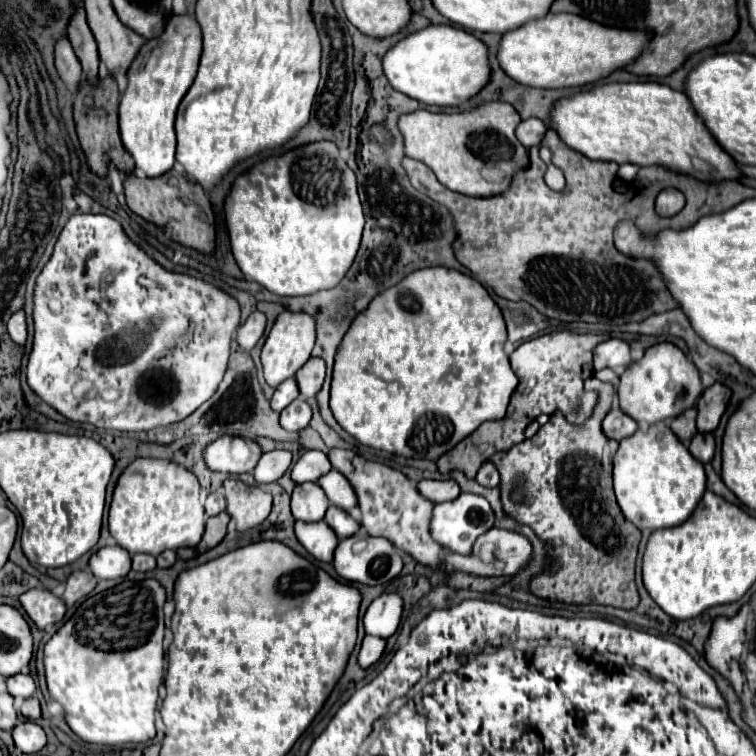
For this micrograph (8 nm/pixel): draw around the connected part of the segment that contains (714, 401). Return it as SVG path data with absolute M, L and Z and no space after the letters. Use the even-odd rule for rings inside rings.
M716 382L712 384L710 388L706 388L698 400L698 430L700 432L712 432L716 430L724 410L726 410L726 404L728 404L728 398L730 398L730 390Z

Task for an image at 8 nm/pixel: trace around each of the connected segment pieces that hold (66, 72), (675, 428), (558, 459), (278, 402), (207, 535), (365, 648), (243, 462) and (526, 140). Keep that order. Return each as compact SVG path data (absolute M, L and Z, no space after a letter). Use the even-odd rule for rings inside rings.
M62 36L60 40L56 40L54 56L56 56L56 68L60 72L60 78L68 84L68 90L74 94L82 80L82 66L74 54L74 48L68 36Z
M684 412L678 420L672 420L672 432L682 440L682 444L690 444L690 438L696 434L696 422L692 412Z
M598 378L586 380L586 390L594 390L598 394L598 402L594 406L592 416L584 424L570 424L566 418L562 418L560 412L552 414L550 420L524 442L512 446L510 450L494 454L490 460L498 466L502 482L499 484L502 490L502 506L504 510L514 516L518 522L528 524L546 544L548 554L560 558L562 566L556 574L542 574L532 580L530 590L548 600L558 600L566 604L606 604L630 610L638 604L638 590L634 584L634 560L638 552L640 542L640 530L634 528L624 518L624 536L622 536L622 510L616 504L616 496L612 490L612 458L618 450L618 442L610 440L602 432L602 420L610 410L614 386L600 382ZM516 478L522 478L522 484L516 484ZM520 488L526 502L514 502L512 494Z
M290 378L290 380L284 380L284 382L276 388L270 404L272 404L272 408L274 408L276 412L282 412L282 410L284 410L292 400L296 400L298 396L300 396L300 392L298 392L296 378Z
M204 507L204 522L206 522L206 524L204 524L204 531L206 525L206 532L204 532L204 536L202 534L202 540L200 540L200 544L198 544L198 552L200 552L200 554L206 552L206 550L210 550L210 548L214 548L216 544L222 542L222 538L226 536L226 526L228 526L228 522L230 522L230 516L228 516L226 512L220 512L218 516L212 516L212 518L206 519Z
M366 636L364 642L362 642L362 648L360 648L360 654L358 654L358 664L362 668L368 668L370 664L374 664L382 656L384 648L386 648L386 640L384 638Z
M220 436L204 450L206 466L226 474L252 472L260 456L260 446L244 436Z
M528 118L528 120L520 122L520 126L516 130L516 136L526 148L532 148L532 146L538 146L542 142L546 130L548 128L540 118Z

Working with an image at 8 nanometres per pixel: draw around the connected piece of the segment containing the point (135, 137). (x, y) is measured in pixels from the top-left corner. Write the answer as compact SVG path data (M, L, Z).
M172 14L164 32L154 40L146 42L128 70L128 86L120 98L118 120L124 148L136 162L136 174L162 176L174 166L176 134L174 118L180 100L192 86L198 60L202 52L202 34L198 22L190 14Z

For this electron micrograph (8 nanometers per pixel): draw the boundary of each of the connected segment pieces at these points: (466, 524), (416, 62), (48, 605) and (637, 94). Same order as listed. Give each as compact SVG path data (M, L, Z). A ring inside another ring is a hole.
M462 492L456 500L450 500L446 504L436 504L430 530L432 530L434 540L438 540L442 546L446 546L458 554L470 554L474 540L480 534L494 528L494 520L496 520L496 516L490 508L490 502L484 496L478 496L472 492Z
M428 26L416 34L408 34L404 40L400 40L390 52L384 56L384 74L388 82L402 94L420 100L424 104L436 104L436 106L460 106L466 100L474 98L488 82L490 82L490 62L488 62L488 46L478 40L474 34L452 28L452 26Z
M32 588L30 592L20 596L20 604L24 606L26 614L38 628L46 628L48 624L56 624L66 614L66 604L62 598L54 596L50 590Z
M628 82L594 86L592 90L556 102L548 126L554 128L570 148L590 156L590 160L664 166L666 170L698 178L700 174L692 168L692 158L698 156L718 170L718 180L736 180L742 176L734 158L718 148L714 136L706 132L706 124L694 116L694 108L690 108L686 94L666 84Z

